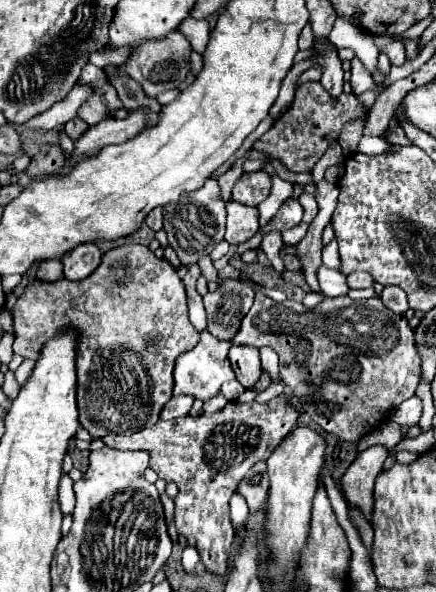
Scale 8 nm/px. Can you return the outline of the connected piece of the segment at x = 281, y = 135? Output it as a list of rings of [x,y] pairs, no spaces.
[[[319,82],[299,84],[295,90],[295,100],[287,108],[287,112],[275,120],[275,124],[265,132],[255,144],[253,150],[259,150],[273,160],[279,160],[291,172],[311,172],[319,158],[325,154],[329,144],[337,140],[341,126],[367,116],[363,106],[357,102],[355,94],[343,94],[339,98],[331,98]]]

